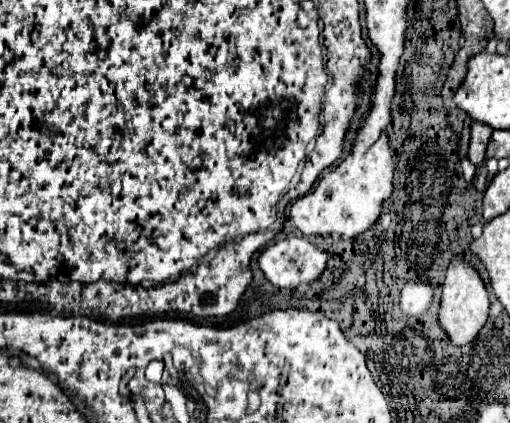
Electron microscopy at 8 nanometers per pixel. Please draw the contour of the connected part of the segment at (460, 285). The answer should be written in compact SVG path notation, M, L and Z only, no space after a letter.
M454 258L446 272L446 280L440 296L440 310L438 310L438 322L448 336L448 342L452 346L464 346L472 342L488 320L488 306L490 306L488 292L478 272L472 266L468 266L462 258Z

